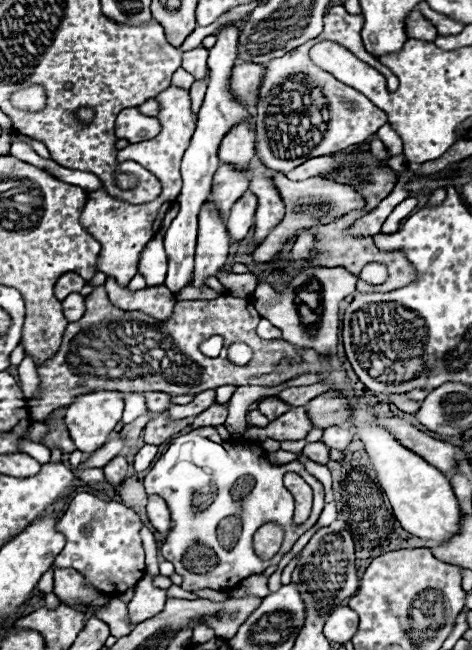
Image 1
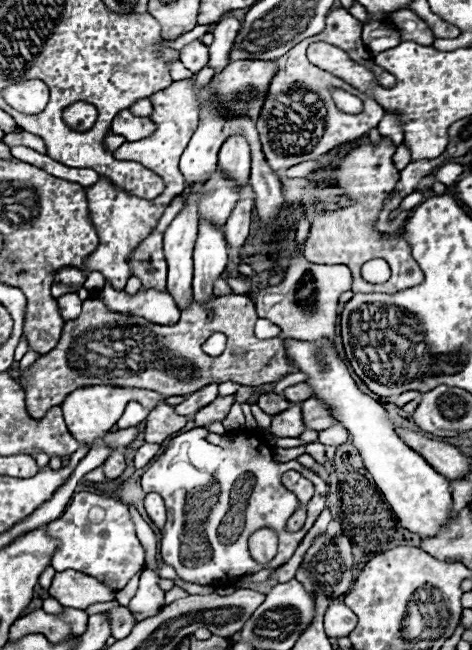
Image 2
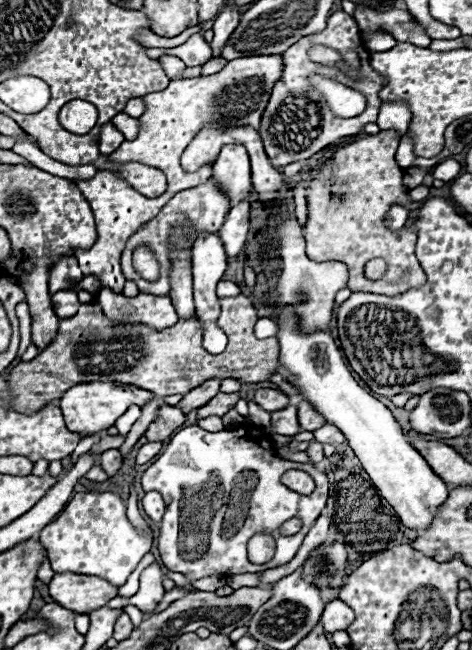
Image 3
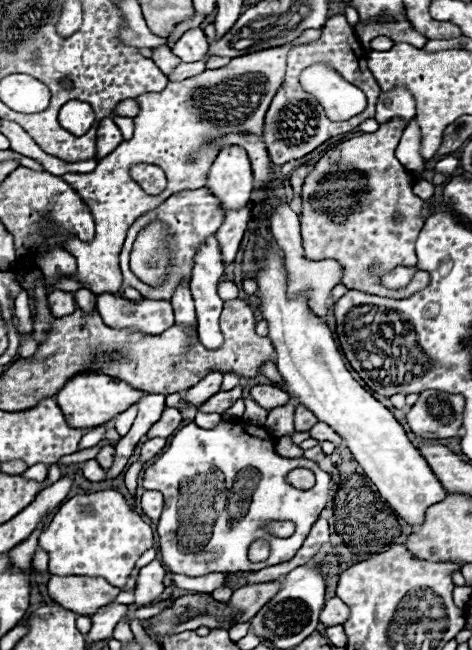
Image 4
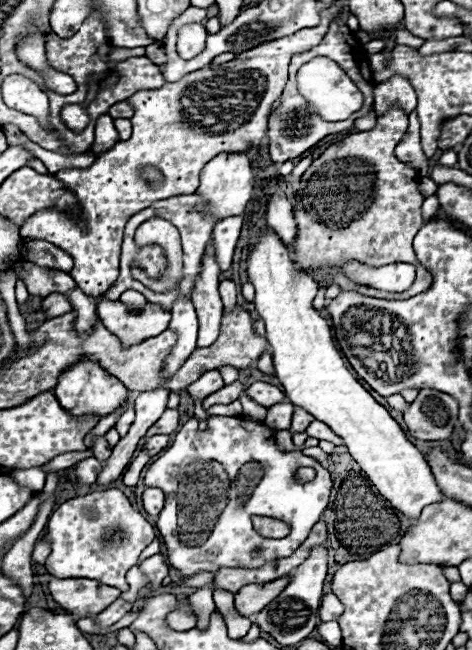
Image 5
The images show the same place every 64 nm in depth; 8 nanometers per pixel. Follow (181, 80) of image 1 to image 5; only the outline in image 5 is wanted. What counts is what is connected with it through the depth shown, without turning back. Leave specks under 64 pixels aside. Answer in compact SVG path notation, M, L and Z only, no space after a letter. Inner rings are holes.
M154 42L150 46L146 46L146 56L154 62L154 64L164 64L166 62L166 56L164 56L164 46L162 42Z

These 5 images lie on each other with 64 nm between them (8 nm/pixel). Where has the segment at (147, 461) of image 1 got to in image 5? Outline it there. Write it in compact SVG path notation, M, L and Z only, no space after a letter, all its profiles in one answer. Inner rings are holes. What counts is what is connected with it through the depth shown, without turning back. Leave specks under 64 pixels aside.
M156 434L156 436L148 438L146 446L148 446L148 452L150 452L150 456L154 456L154 454L162 452L162 450L168 446L168 442L170 442L170 436L166 436L166 434Z

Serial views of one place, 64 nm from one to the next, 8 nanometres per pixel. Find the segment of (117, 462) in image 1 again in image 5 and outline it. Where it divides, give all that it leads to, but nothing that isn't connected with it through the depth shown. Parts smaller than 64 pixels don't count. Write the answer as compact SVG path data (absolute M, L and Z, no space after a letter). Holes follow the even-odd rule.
M104 436L94 438L94 444L92 444L92 448L90 448L90 450L94 452L94 456L96 456L100 462L106 462L106 460L108 460L108 456L110 456L110 452L112 452Z

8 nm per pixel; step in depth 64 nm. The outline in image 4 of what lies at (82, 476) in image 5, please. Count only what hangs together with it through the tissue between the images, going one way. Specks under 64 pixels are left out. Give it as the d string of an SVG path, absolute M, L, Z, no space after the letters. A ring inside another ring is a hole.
M86 460L86 462L82 464L82 474L84 474L84 478L90 480L90 482L102 482L106 472L104 472L104 468L100 468L100 464L98 464L96 460Z

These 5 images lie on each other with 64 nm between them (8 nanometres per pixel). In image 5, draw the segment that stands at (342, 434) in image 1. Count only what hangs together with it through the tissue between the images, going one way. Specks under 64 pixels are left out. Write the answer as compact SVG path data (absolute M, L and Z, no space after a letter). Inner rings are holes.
M312 420L312 424L308 426L308 430L306 430L306 434L310 436L310 438L316 438L316 440L328 440L328 442L334 442L336 446L342 446L344 442L340 440L340 436L336 436L324 422L320 422L320 420Z

